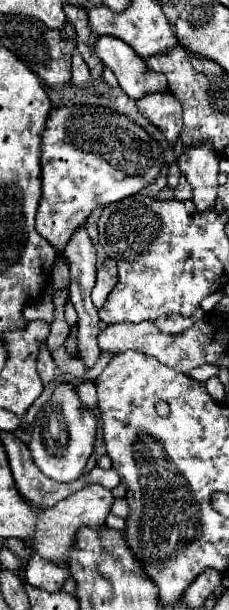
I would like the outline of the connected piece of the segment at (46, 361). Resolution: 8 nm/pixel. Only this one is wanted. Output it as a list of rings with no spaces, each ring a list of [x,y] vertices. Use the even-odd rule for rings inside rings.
[[[43,342],[43,346],[39,348],[37,372],[39,372],[41,380],[45,382],[45,386],[49,386],[49,384],[55,380],[55,376],[57,376],[57,366],[55,366],[55,362],[53,362],[53,358],[51,358],[51,352],[49,352],[49,348],[47,348],[45,342]]]

